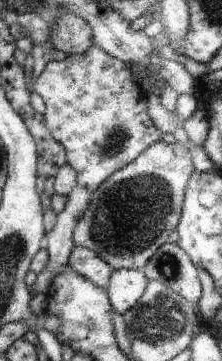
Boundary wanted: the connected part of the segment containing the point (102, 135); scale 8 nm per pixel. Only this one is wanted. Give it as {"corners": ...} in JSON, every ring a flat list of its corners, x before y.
{"corners":[[92,45,87,53,81,55,69,55,61,62,49,62,45,70,39,74,39,77,33,80,30,89,36,92,45,103,44,120,47,122,49,130,56,141,67,150,68,165,76,171,76,186,66,197,66,204,63,211,56,216,56,222,52,226,49,235,45,236,48,262,40,274,37,274,37,280,30,286,34,294,43,294,47,296,52,283,59,272,68,264,72,255,72,249,75,247,75,229,77,224,88,211,89,206,94,201,95,194,99,186,110,178,116,171,127,164,133,163,140,155,148,150,161,134,147,116,147,96,141,94,139,86,131,80,131,70,118,60,105,53,103,49]]}

